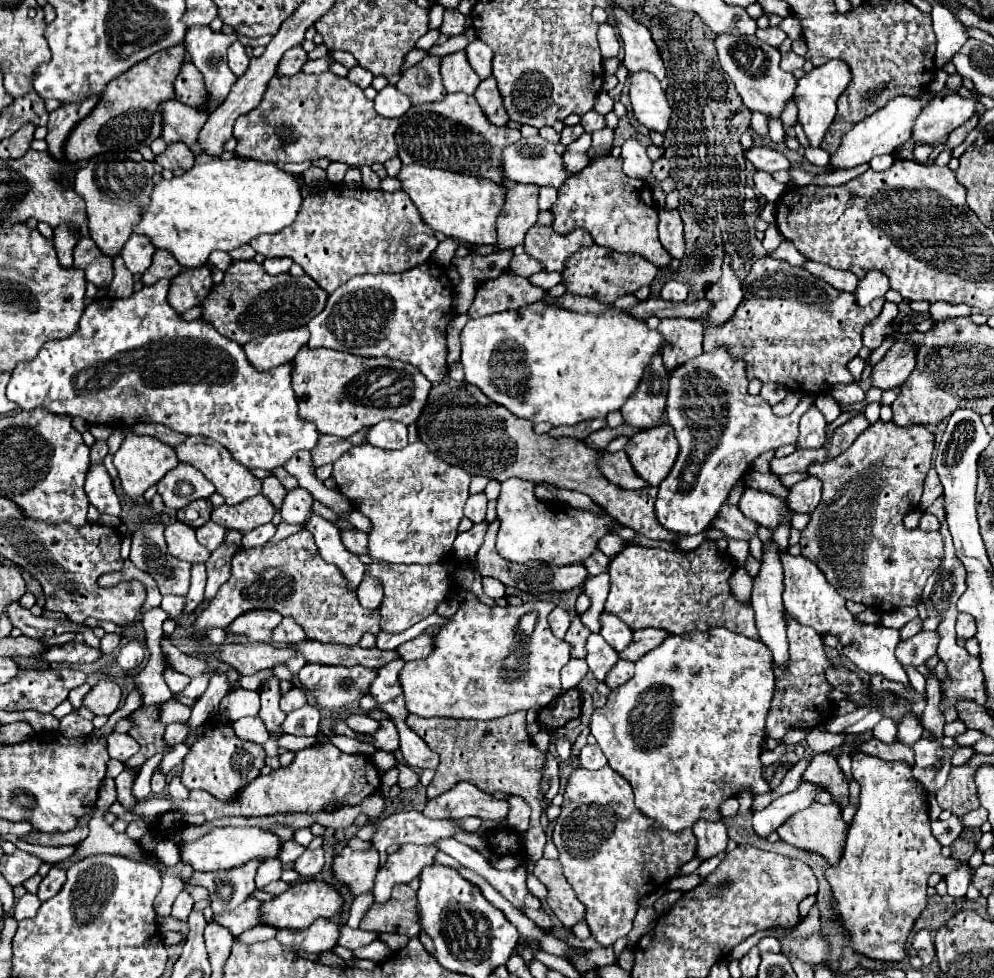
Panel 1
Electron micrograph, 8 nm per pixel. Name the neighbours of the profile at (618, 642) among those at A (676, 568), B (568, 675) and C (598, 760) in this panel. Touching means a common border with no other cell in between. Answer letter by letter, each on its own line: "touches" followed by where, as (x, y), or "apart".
A: touches (620, 619)
B: apart
C: apart

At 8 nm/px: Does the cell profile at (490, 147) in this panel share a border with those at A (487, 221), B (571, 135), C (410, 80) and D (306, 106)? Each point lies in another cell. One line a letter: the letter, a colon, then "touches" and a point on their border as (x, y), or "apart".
A: touches (455, 172)
B: apart
C: touches (430, 101)
D: touches (395, 137)

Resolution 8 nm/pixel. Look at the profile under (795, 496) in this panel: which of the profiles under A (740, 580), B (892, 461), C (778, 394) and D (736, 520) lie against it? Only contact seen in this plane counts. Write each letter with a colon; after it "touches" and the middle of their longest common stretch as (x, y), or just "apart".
A: apart
B: touches (821, 489)
C: apart
D: apart

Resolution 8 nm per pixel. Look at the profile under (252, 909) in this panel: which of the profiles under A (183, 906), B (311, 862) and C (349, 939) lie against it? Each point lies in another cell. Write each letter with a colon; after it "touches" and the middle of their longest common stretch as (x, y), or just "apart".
A: apart
B: apart
C: apart

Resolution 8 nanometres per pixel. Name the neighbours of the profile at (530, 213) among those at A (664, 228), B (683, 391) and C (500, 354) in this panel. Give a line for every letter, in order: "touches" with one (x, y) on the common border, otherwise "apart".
A: apart
B: apart
C: apart

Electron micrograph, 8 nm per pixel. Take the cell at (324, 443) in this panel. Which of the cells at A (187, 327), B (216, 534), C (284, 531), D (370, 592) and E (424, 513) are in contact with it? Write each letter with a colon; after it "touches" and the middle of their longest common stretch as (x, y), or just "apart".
A: touches (316, 444)
B: apart
C: apart
D: apart
E: touches (350, 450)

